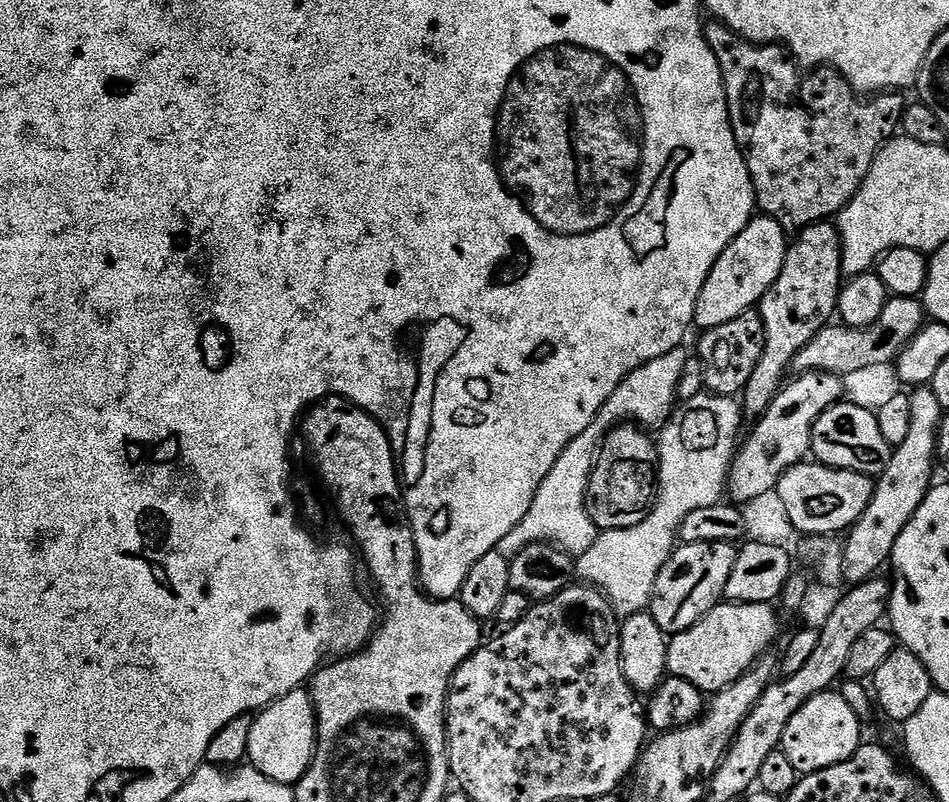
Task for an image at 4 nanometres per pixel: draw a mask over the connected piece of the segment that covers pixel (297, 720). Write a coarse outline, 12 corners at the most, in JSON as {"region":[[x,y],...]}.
{"region":[[302,688],[261,709],[247,759],[295,785],[316,749],[316,709]]}

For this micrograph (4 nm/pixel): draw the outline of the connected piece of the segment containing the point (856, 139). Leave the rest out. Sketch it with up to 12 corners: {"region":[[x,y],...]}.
{"region":[[704,24],[759,211],[839,217],[904,117]]}

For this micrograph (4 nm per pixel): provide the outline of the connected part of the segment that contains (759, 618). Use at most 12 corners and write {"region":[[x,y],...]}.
{"region":[[717,604],[669,639],[668,672],[720,692],[775,642],[772,604]]}

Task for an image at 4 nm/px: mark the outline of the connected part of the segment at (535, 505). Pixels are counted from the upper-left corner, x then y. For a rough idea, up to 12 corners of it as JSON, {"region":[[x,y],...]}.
{"region":[[684,346],[638,366],[558,454],[502,538],[573,554],[594,544],[588,477],[625,422],[656,430],[678,404]]}

